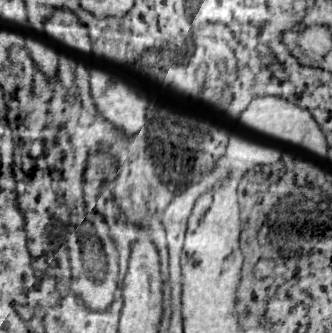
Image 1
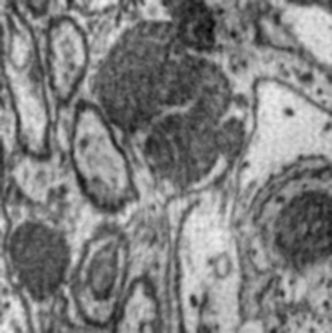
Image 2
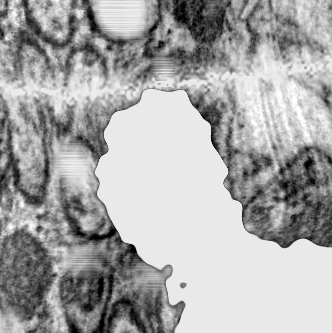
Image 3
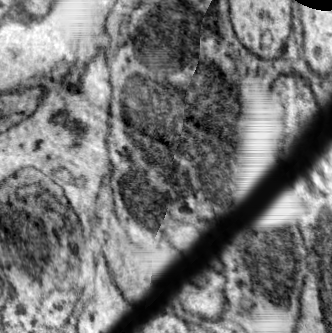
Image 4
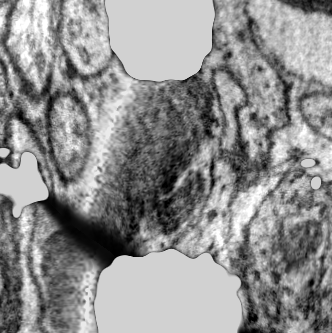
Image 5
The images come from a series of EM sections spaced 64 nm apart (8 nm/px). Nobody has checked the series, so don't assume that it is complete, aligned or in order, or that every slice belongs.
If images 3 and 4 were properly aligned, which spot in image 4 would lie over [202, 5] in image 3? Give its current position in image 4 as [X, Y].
[157, 22]

